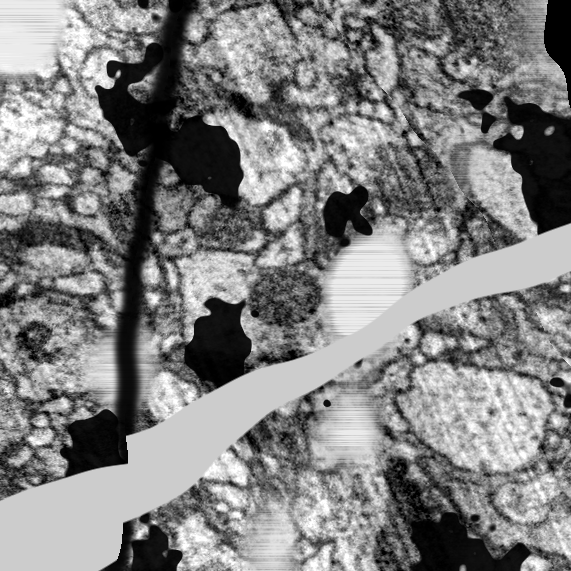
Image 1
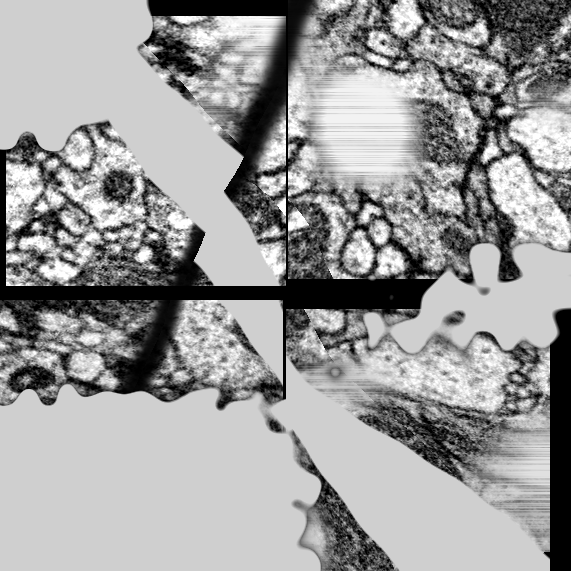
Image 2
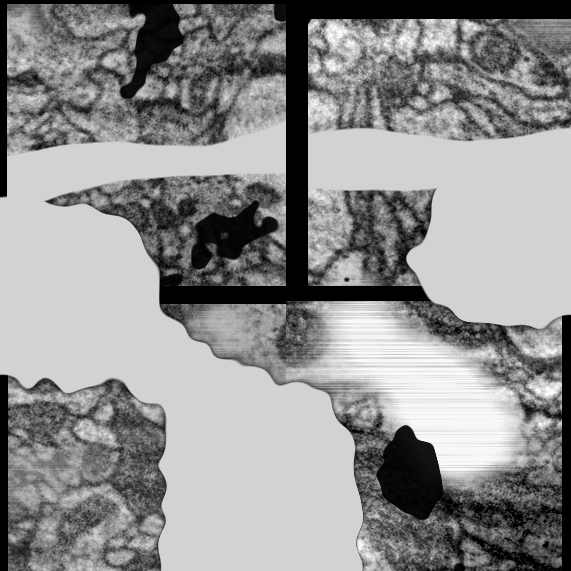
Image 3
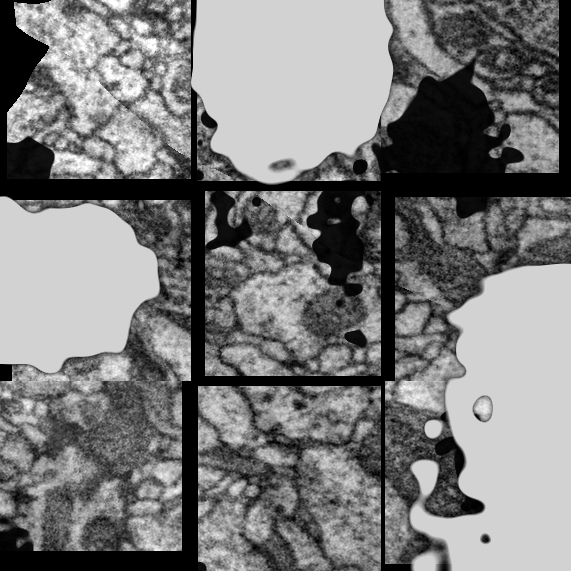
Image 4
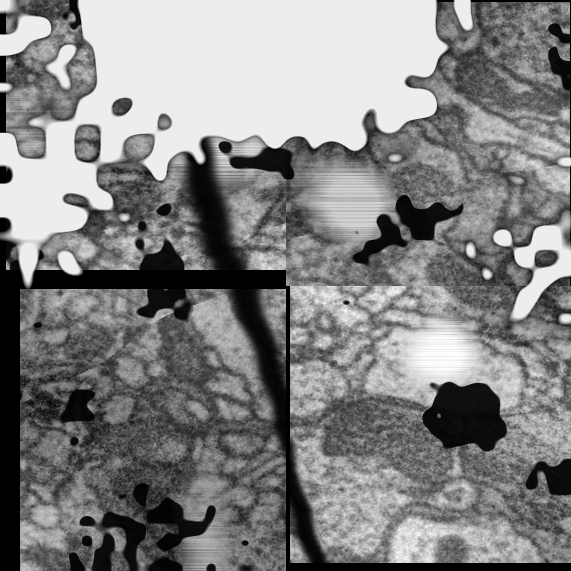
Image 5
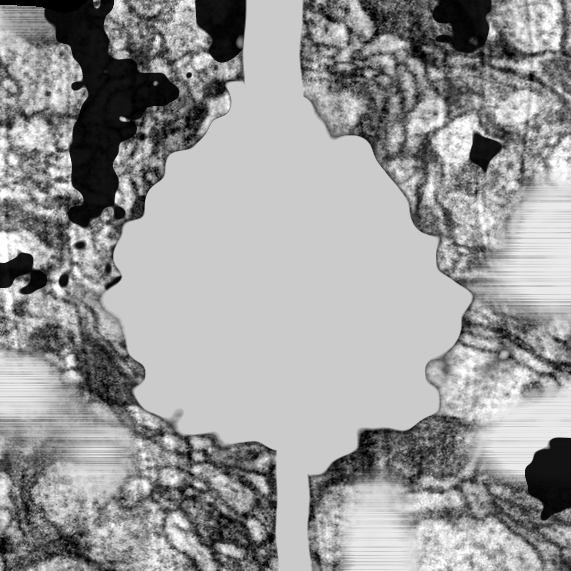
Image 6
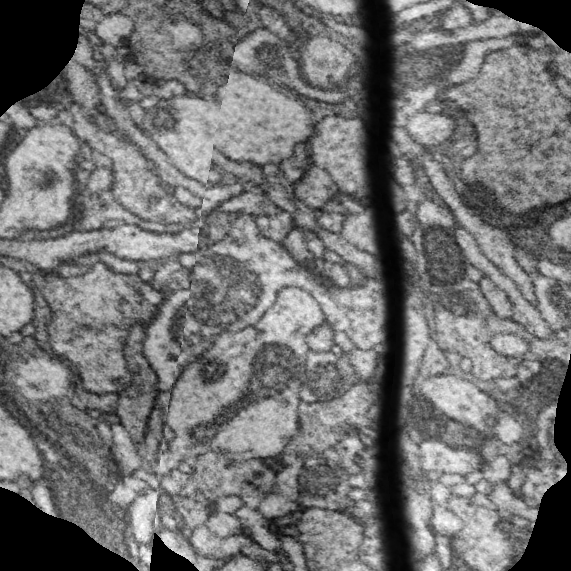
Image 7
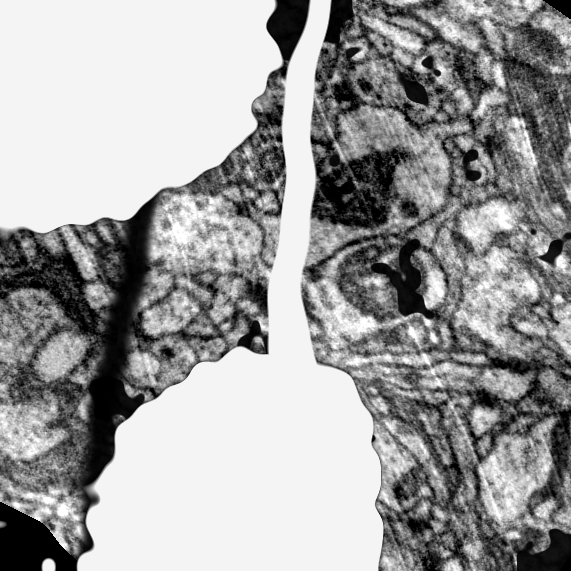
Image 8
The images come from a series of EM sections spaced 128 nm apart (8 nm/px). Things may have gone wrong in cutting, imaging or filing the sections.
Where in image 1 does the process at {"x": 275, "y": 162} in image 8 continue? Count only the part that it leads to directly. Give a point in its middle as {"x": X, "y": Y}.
{"x": 226, "y": 223}

